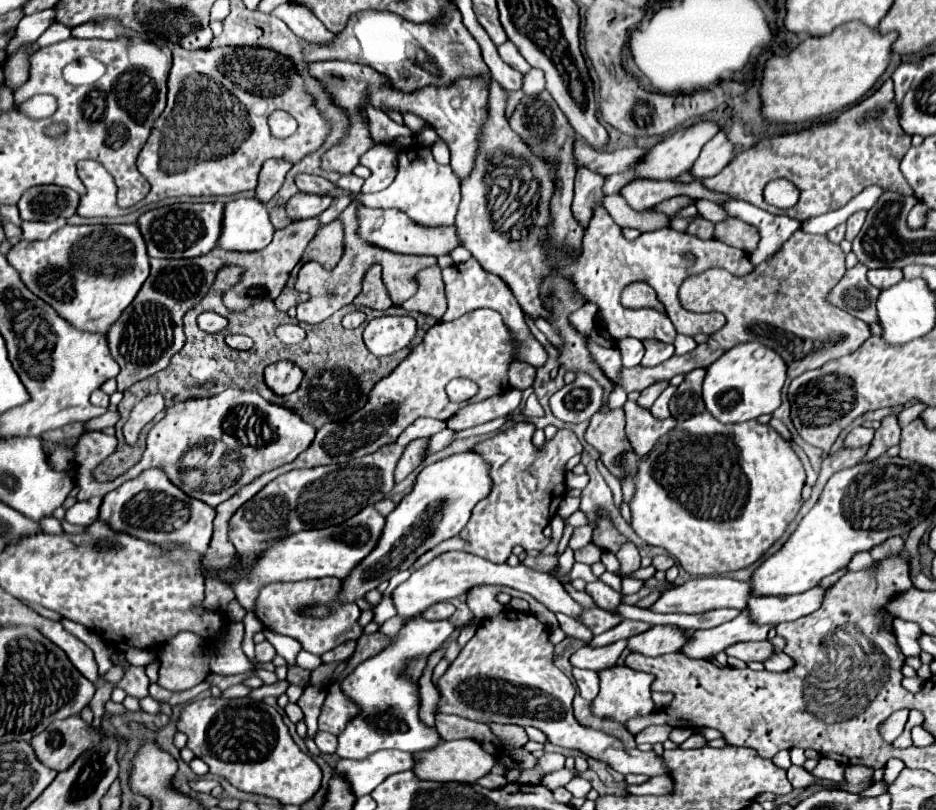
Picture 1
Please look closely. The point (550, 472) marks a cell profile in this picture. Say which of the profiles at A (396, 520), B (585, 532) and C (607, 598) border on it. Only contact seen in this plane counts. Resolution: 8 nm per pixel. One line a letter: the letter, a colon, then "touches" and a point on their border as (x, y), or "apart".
A: touches (471, 510)
B: apart
C: apart

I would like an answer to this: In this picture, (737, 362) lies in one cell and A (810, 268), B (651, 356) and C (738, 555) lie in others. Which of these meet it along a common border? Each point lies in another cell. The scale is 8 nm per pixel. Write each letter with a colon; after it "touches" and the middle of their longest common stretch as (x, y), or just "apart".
A: touches (763, 345)
B: apart
C: touches (727, 423)

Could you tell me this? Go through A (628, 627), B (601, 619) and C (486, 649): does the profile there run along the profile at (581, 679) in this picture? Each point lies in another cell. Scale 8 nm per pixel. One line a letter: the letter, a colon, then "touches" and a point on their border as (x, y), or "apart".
A: apart
B: apart
C: touches (574, 684)

